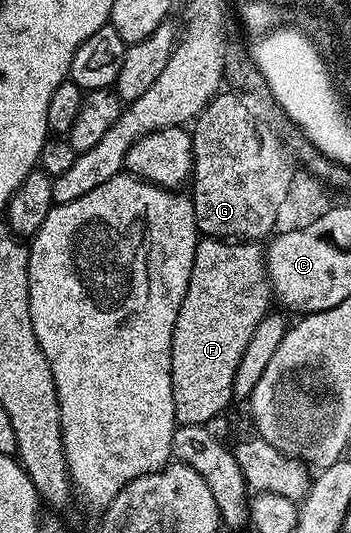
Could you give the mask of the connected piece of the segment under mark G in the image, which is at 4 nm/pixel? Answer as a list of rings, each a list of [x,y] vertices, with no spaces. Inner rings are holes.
[[[265,86],[225,91],[215,95],[193,120],[194,191],[189,192],[189,197],[194,204],[196,225],[203,236],[231,241],[262,241],[276,228],[280,205],[288,194],[294,175],[300,170],[298,151],[308,147],[308,139]]]

